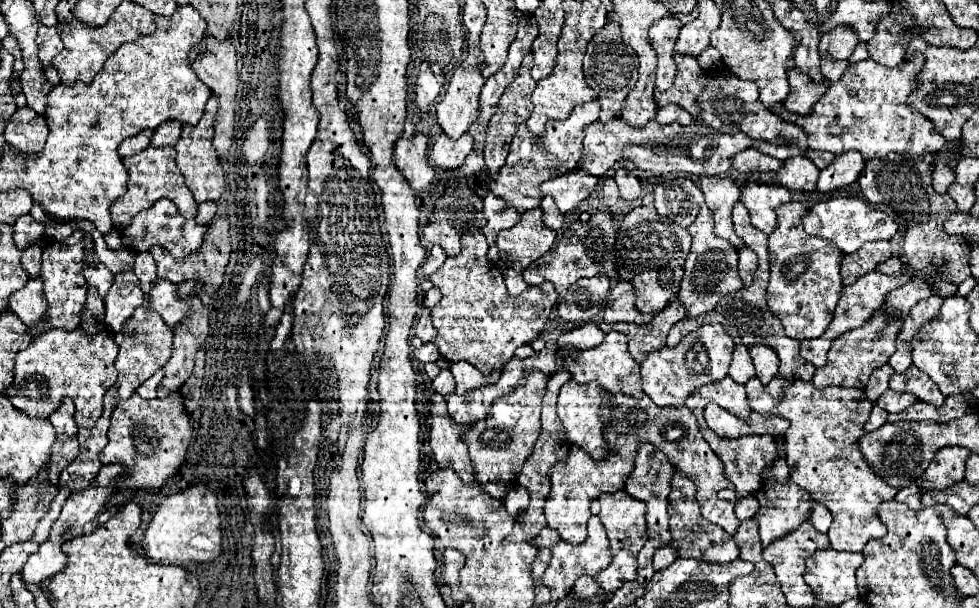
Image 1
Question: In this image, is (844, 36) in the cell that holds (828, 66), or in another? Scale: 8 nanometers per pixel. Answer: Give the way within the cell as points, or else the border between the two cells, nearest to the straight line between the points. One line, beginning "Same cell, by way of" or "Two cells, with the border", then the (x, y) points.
Two cells, with the border (819, 53), (829, 53), (829, 55), (832, 55), (834, 57), (835, 61), (850, 61)

